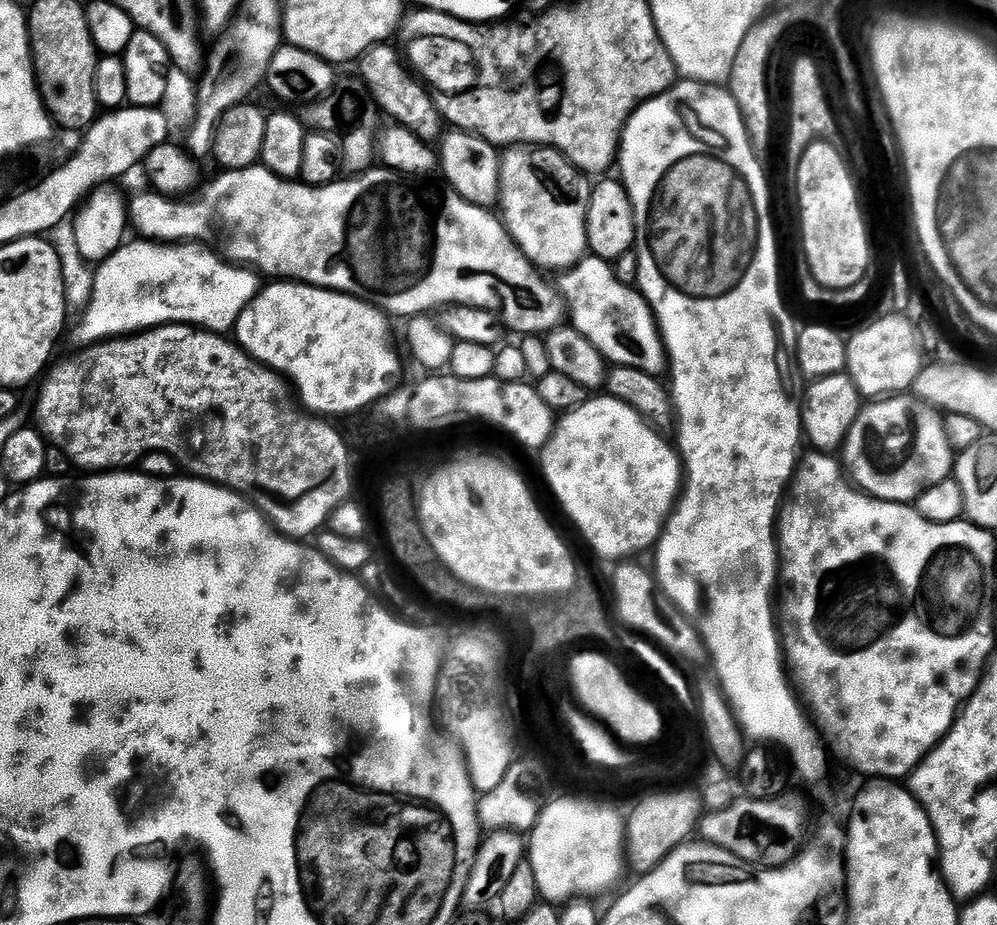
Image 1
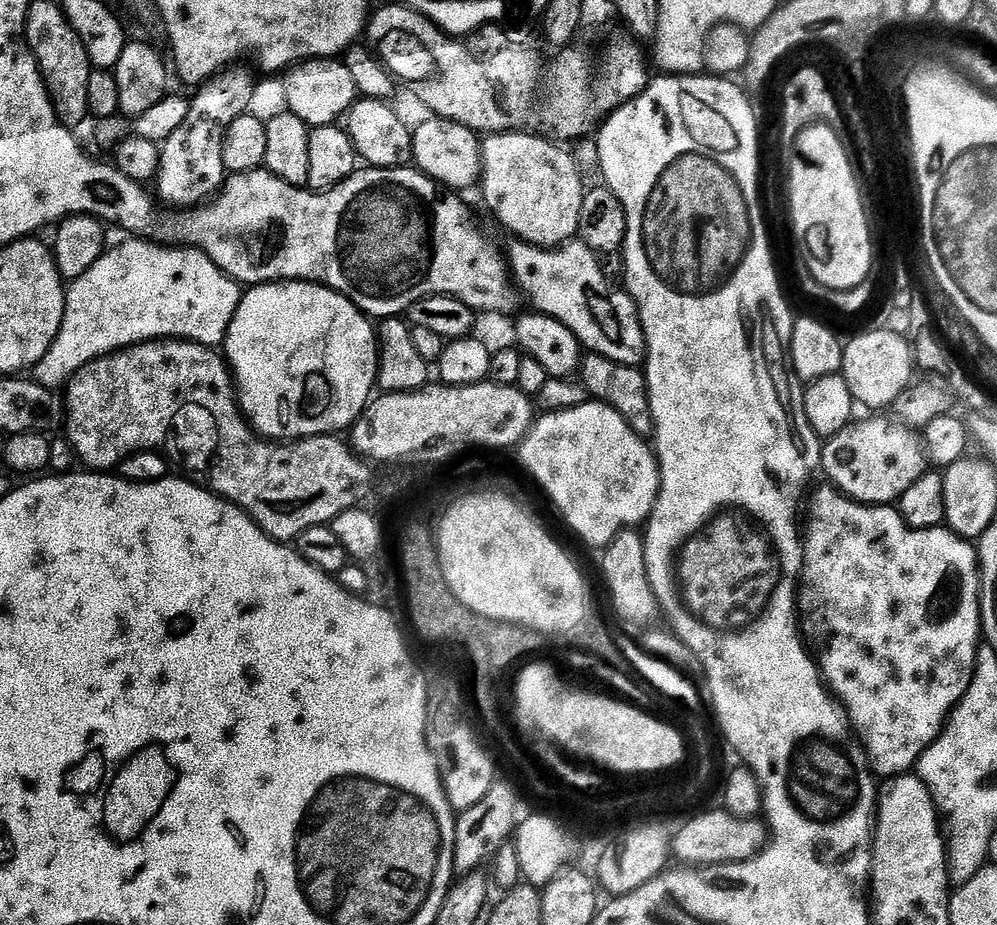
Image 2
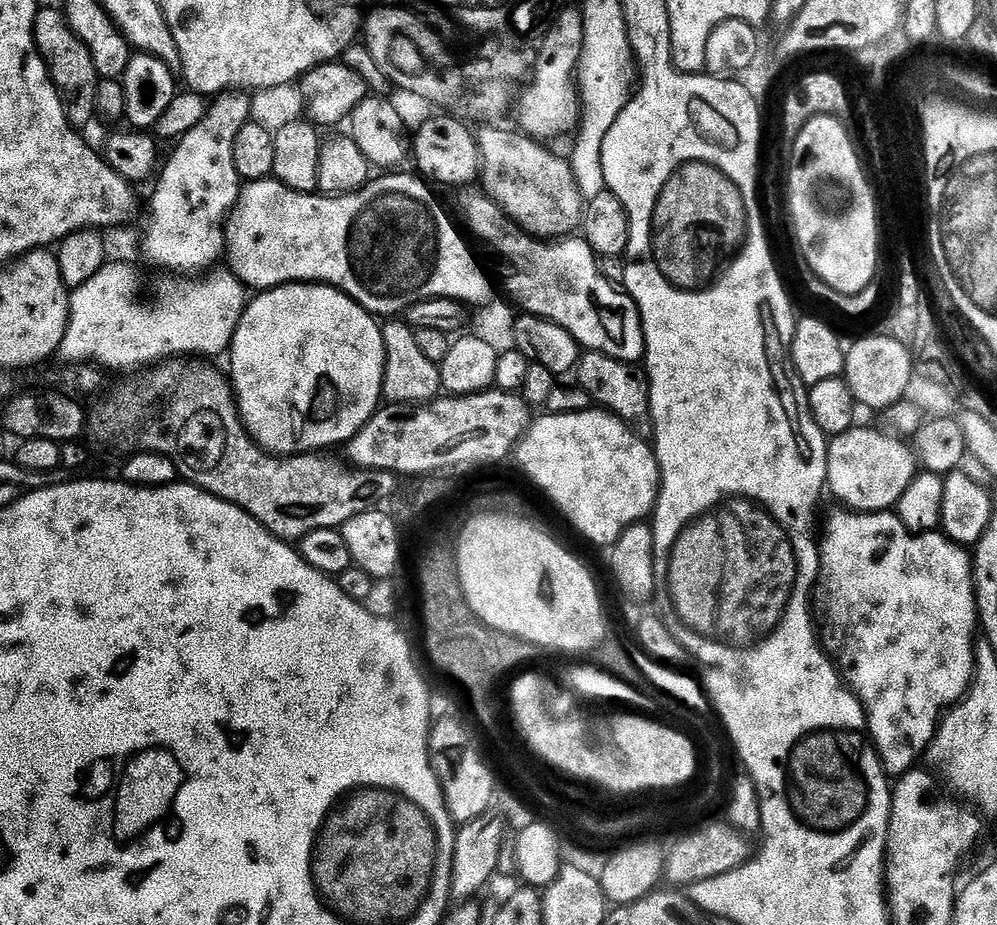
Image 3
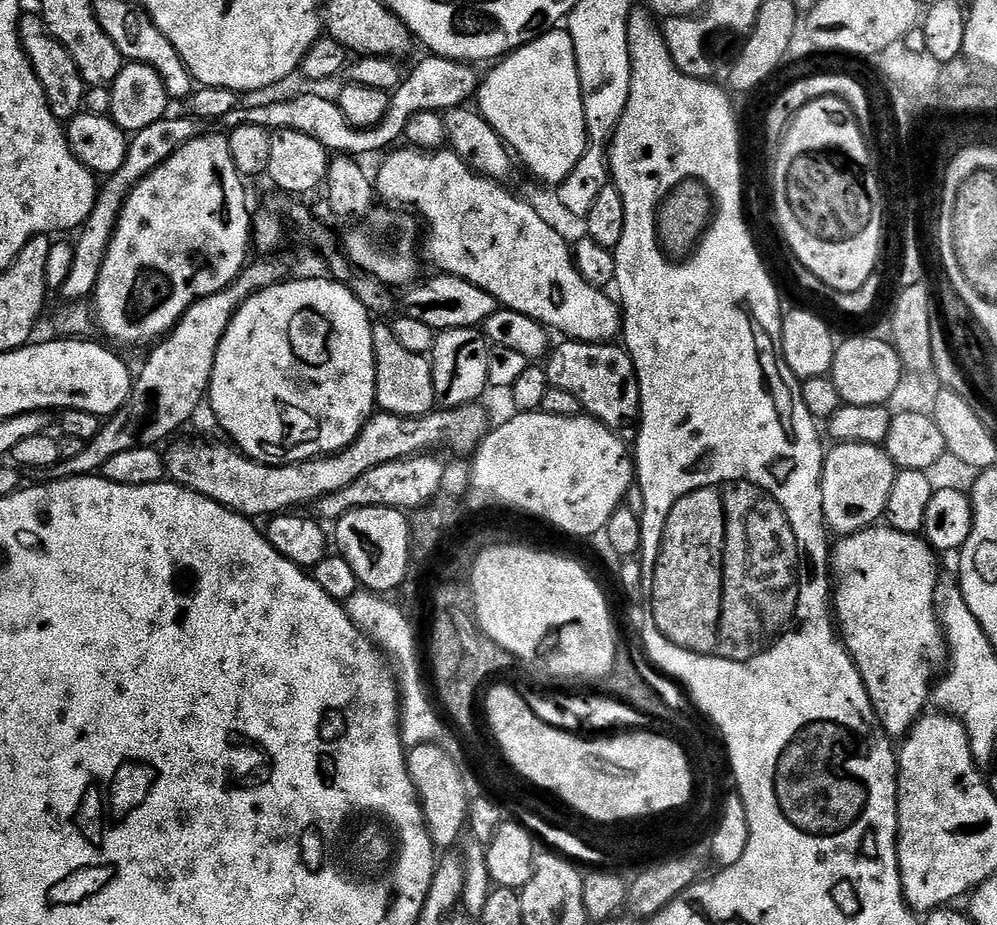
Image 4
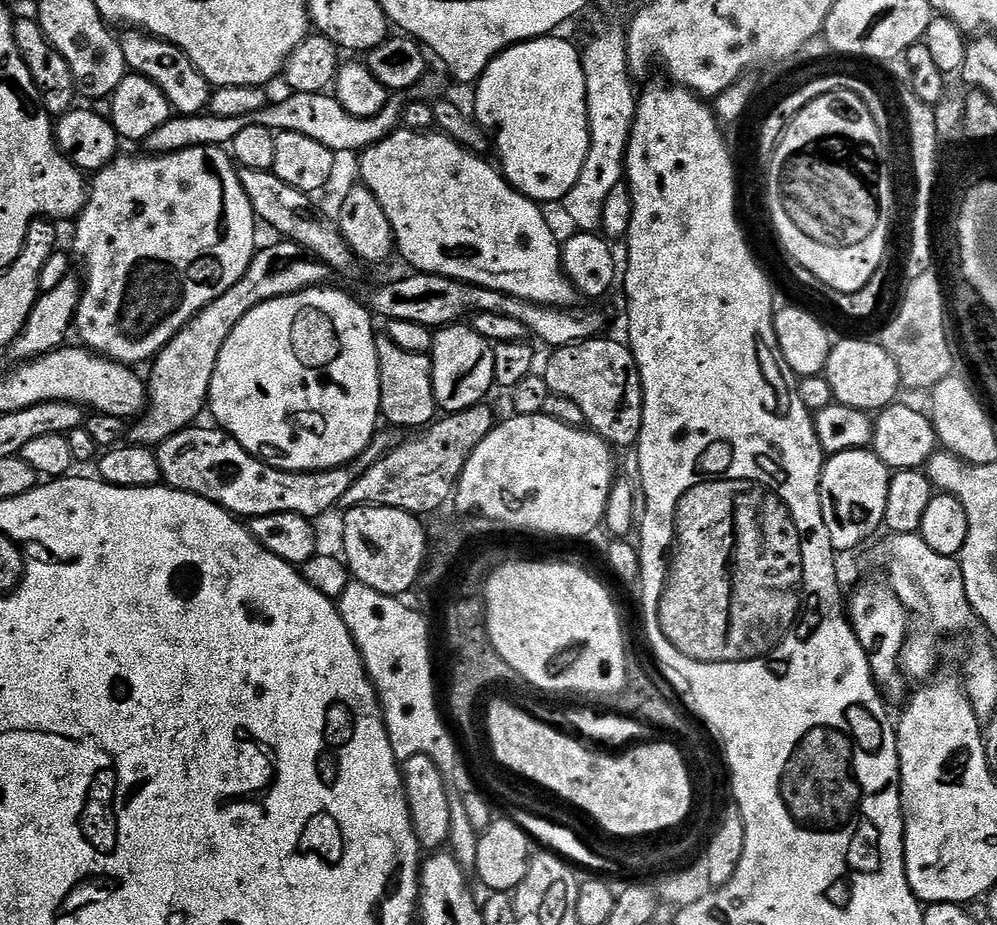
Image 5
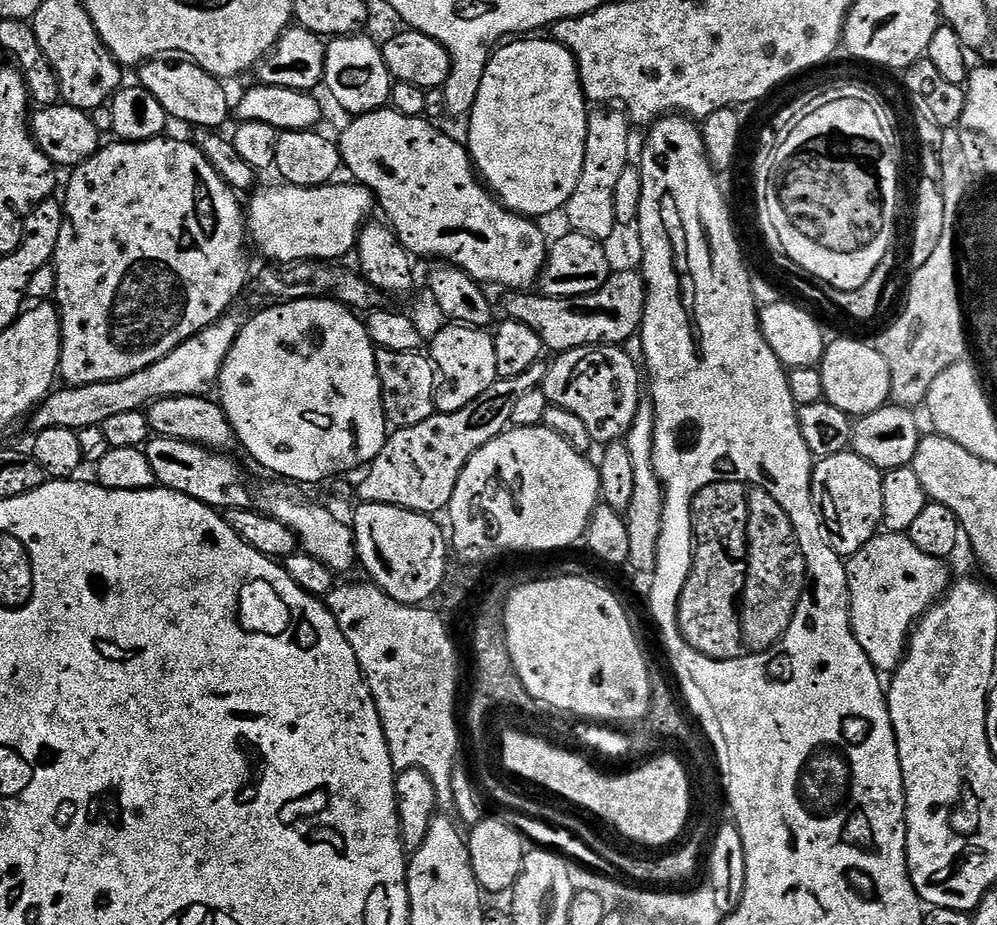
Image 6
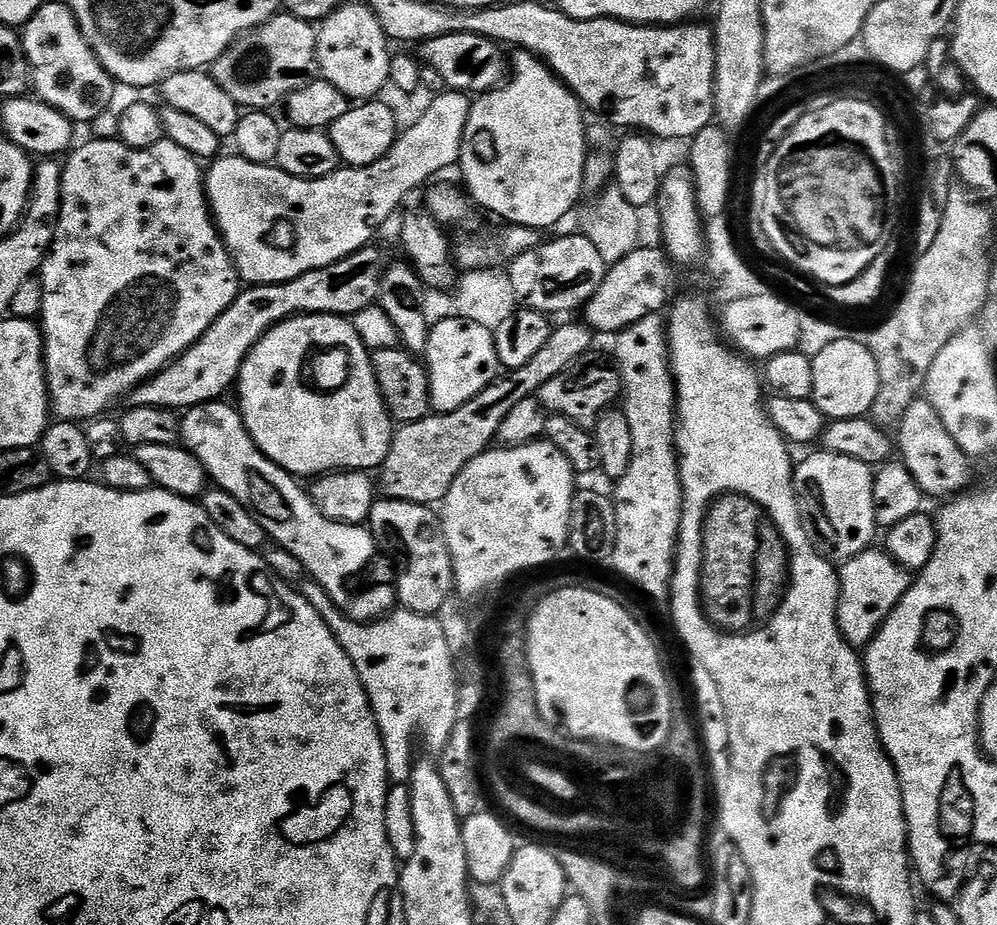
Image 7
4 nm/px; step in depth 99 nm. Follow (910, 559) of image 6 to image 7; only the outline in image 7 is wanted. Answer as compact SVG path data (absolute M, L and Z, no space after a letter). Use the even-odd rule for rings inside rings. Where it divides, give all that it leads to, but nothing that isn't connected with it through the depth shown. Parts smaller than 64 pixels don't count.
M884 550L859 552L854 558L843 561L838 571L840 573L840 605L836 617L840 623L840 633L847 638L853 648L863 650L876 637L886 618L906 594L910 573L903 564L899 564Z

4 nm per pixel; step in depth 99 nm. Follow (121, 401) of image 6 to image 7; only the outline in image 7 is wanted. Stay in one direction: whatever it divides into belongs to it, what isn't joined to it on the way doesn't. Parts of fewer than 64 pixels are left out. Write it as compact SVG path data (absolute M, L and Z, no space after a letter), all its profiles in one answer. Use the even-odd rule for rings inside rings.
M376 246L360 248L352 256L325 268L310 270L285 284L253 284L245 287L226 311L215 320L177 360L139 384L130 394L133 408L187 410L219 400L228 387L240 379L240 371L250 350L276 324L292 316L330 314L351 318L373 307L380 298L380 279L386 259Z

